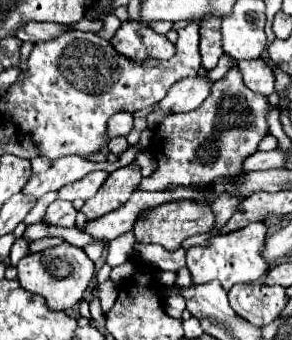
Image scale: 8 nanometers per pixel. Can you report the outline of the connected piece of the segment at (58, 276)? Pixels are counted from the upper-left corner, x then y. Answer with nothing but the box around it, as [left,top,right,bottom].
[16,243,96,311]

